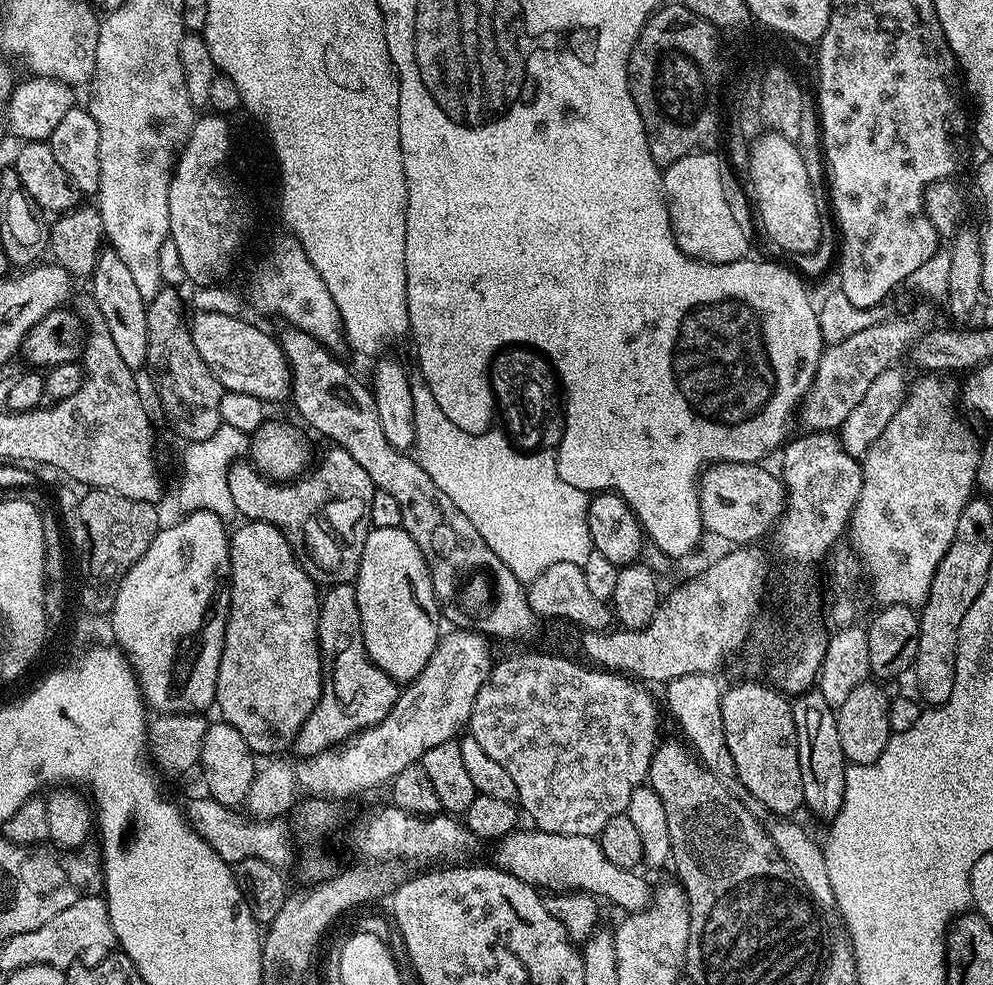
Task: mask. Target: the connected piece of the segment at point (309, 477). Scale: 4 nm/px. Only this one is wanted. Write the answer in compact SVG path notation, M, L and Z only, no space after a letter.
M335 446L329 449L329 452L321 458L320 465L318 460L311 471L291 482L277 482L264 476L248 462L233 462L228 465L228 485L237 513L241 517L244 515L245 521L261 520L278 529L294 550L306 574L320 586L355 581L358 566L362 562L362 546L366 546L366 538L372 528L370 502L378 490L372 483L370 474L366 474L366 470L362 470L362 466L358 466L358 462L354 462L354 458L346 454L346 450Z

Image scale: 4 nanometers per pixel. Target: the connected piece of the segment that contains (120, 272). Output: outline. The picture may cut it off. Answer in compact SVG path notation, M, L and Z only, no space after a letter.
M105 246L100 249L90 283L90 295L94 298L98 310L102 310L102 318L106 318L110 338L114 338L114 346L118 349L122 362L126 362L126 366L133 370L143 369L148 362L150 346L150 326L146 326L148 309L129 268L122 263L122 258L118 258L118 254L112 248Z

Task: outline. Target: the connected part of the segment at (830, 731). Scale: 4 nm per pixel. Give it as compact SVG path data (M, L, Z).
M813 686L791 701L794 734L798 742L798 770L802 770L803 807L813 808L827 818L835 818L844 801L844 770L842 741L838 739L836 709L822 698L819 687Z

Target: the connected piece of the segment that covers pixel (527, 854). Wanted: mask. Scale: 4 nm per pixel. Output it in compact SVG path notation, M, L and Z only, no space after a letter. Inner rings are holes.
M517 830L495 841L495 867L514 874L514 878L540 890L551 890L553 893L587 892L601 901L609 900L625 908L623 911L628 914L641 912L651 905L654 894L650 888L648 890L647 882L639 876L641 873L631 868L614 866L614 862L602 854L602 846L597 837L531 831Z

